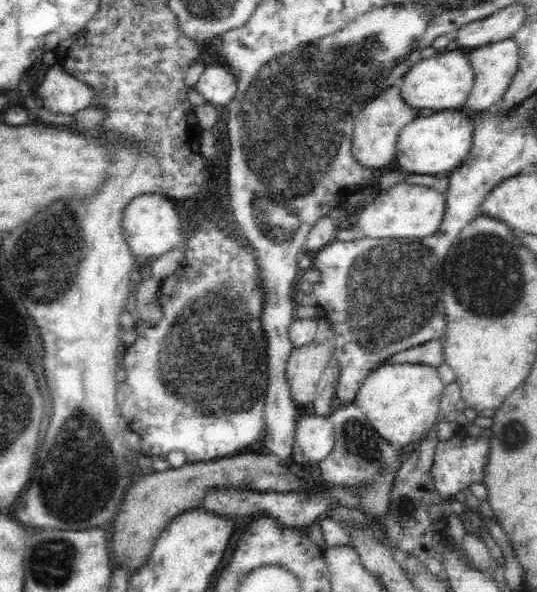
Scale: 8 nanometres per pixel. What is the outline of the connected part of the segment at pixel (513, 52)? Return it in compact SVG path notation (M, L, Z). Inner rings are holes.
M514 38L502 39L496 43L489 43L470 49L468 51L469 60L474 71L474 85L469 99L466 101L464 110L468 114L488 111L489 108L498 105L504 99L510 83L514 81L514 75L519 69L519 49Z

